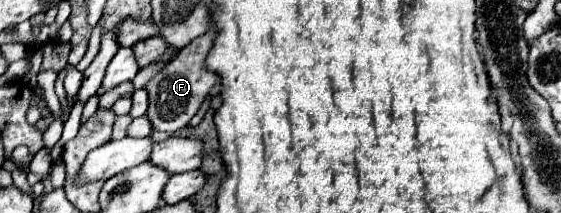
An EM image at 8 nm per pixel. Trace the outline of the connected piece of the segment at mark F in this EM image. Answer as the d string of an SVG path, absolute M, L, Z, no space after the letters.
M210 29L210 33L204 33L202 37L196 37L190 45L186 45L184 49L180 49L170 63L166 65L166 69L162 69L148 85L148 95L150 95L150 105L148 105L148 119L152 121L152 127L156 131L166 131L166 133L176 133L178 129L186 127L190 123L190 119L198 113L202 101L208 97L210 89L218 83L218 75L208 71L204 67L206 57L214 45L214 37L216 37L218 29Z

